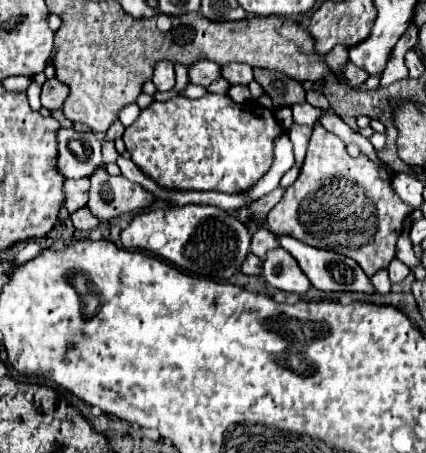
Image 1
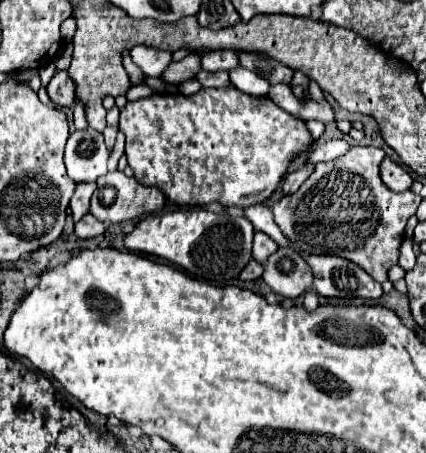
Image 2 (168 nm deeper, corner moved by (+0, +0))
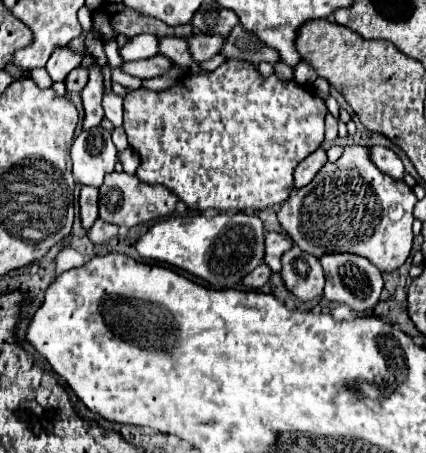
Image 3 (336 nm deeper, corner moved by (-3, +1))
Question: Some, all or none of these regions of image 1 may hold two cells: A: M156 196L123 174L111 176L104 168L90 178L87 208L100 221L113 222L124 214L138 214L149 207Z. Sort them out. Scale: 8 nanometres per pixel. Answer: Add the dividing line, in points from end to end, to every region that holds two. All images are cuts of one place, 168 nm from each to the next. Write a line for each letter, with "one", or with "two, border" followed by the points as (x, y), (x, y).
A: one

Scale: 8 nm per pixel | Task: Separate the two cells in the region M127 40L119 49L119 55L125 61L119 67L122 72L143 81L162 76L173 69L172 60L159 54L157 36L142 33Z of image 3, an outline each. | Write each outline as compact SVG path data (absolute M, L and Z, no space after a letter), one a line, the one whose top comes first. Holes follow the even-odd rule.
M148 33L137 34L128 38L128 41L119 49L119 55L125 62L132 62L135 60L146 60L157 56L158 37Z
M157 54L157 56L152 56L152 58L146 60L124 62L119 68L122 72L143 81L156 78L156 76L162 76L166 71L171 71L173 69L173 62L166 58L166 56L163 56L163 54Z

